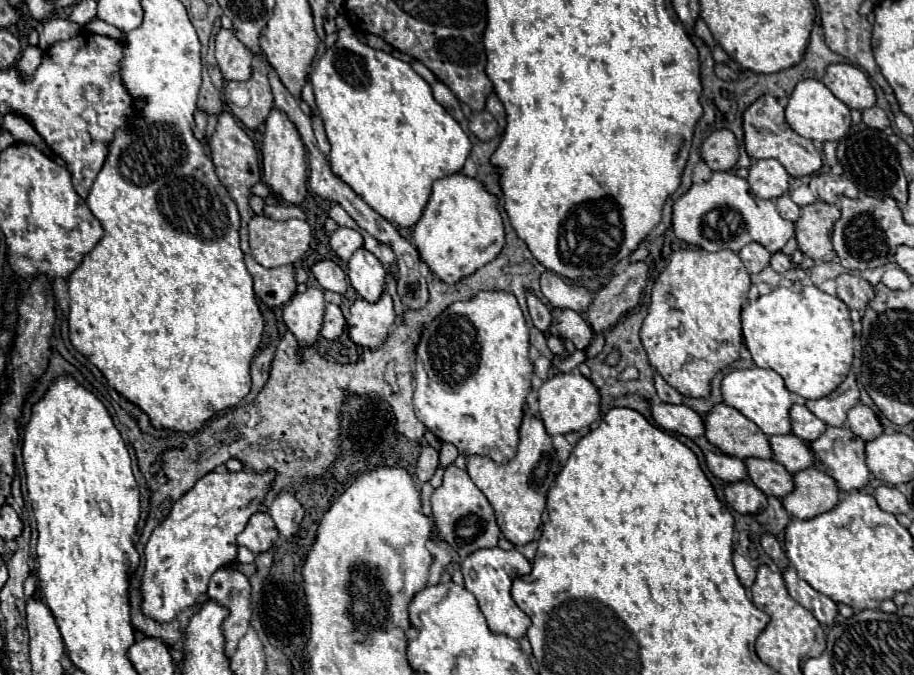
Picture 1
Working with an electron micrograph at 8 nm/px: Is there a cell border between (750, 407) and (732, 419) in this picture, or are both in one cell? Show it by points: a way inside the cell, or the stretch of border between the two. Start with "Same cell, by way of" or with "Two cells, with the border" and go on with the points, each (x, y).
Two cells, with the border (722, 402), (740, 411), (769, 437)

